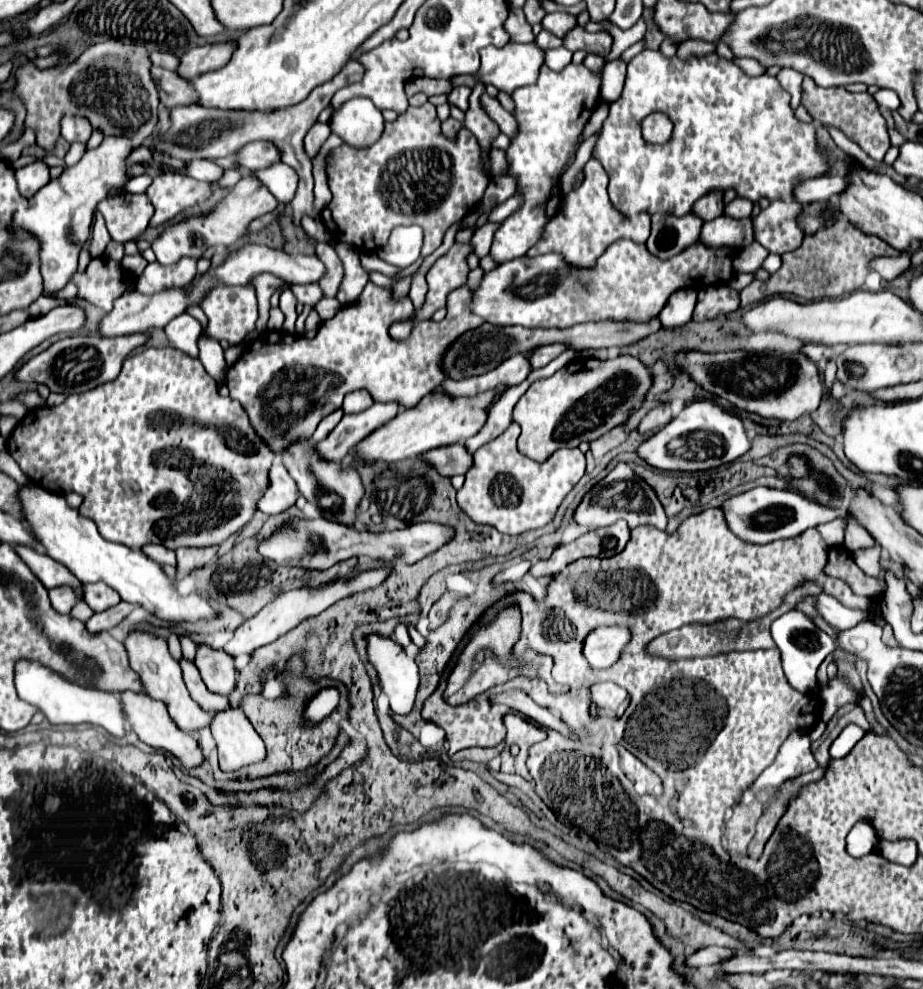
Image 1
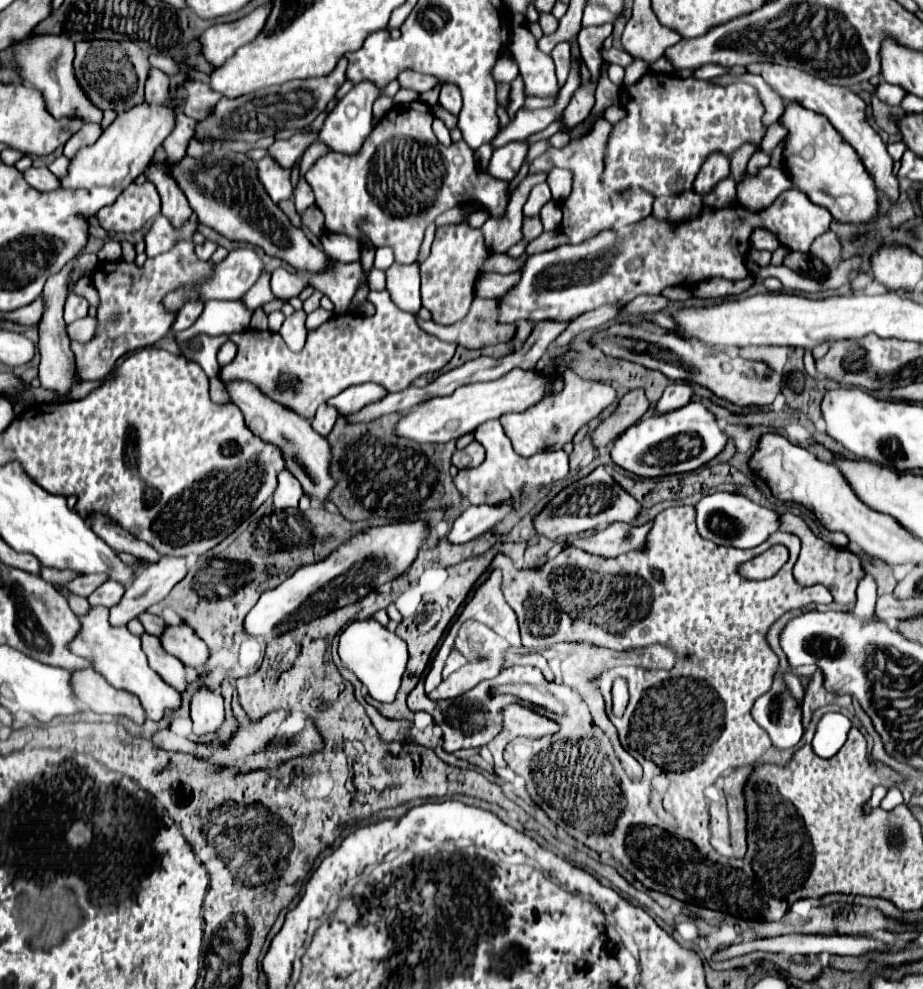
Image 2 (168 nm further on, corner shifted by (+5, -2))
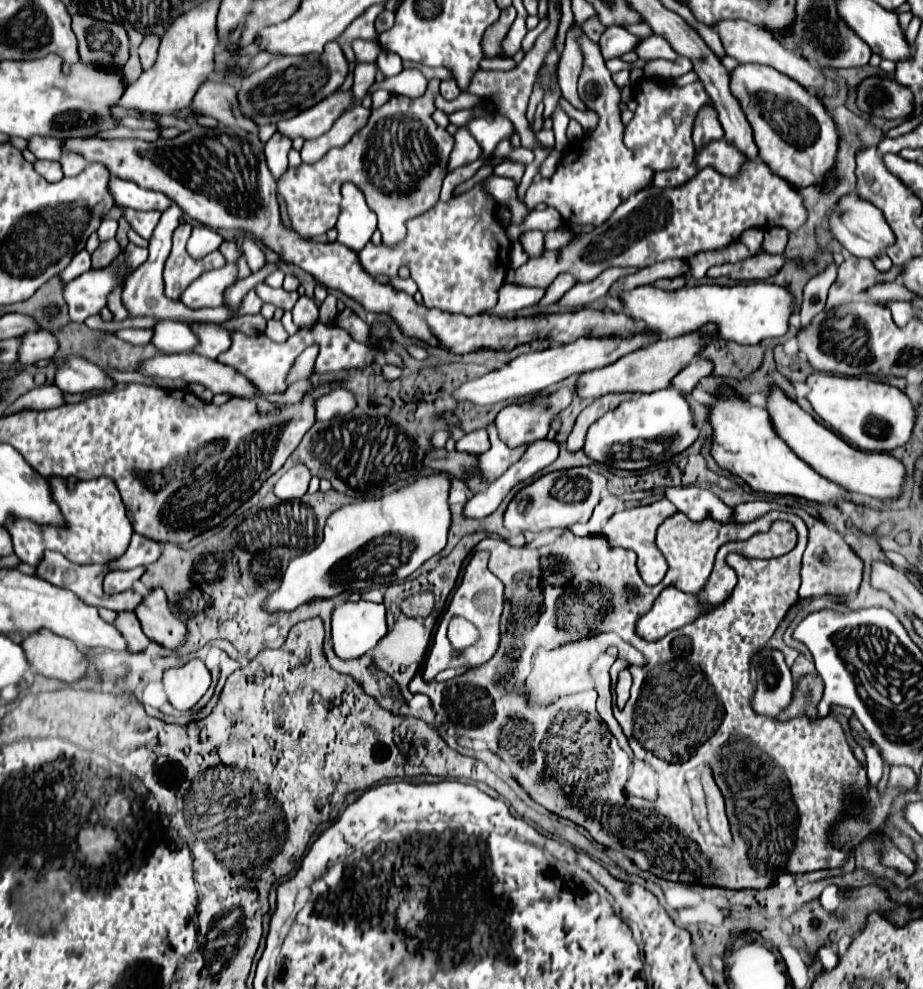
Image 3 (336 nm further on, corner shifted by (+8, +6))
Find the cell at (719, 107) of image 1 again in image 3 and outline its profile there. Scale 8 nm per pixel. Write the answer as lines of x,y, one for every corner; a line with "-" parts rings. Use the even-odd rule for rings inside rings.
643,79
641,85
637,85
635,89
635,99
637,99
637,111
635,117
631,119
631,123
625,129
625,145
633,151
633,155
647,167
651,167
653,171
665,171
665,169
675,169
675,167
683,167
683,165
691,165
693,163
693,141
691,141
691,123
695,119
695,113
705,105
711,103
711,99
707,97
703,85
691,83
685,87
663,87
659,85
655,79

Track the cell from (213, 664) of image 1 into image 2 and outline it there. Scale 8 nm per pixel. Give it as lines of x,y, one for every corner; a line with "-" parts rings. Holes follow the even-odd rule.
174,625
168,627
166,633
160,637
164,649
178,657
186,667
194,669
194,671
204,671
208,667
208,659
210,659
210,649
208,645
194,633
194,629
190,629
188,625

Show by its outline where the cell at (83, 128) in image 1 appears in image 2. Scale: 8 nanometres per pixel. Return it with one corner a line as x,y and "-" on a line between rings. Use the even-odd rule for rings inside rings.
34,37
28,43
14,45
14,51
16,51
16,63
22,79
42,93
46,101
46,109
54,119
78,117
84,125
102,119
102,111
90,105
88,97
82,93
80,85
74,81
74,71
72,71
74,43
72,41
66,41
66,37

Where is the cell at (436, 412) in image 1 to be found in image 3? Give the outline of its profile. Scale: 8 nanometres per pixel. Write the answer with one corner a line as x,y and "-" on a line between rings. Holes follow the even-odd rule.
651,331
645,333
635,333
635,337
627,337
627,335
609,335
609,337
579,337
573,343
567,345
557,345
557,347
549,347
549,349
541,349
541,351
533,351
527,355
519,355
517,359
513,359
511,363
503,365
501,369
487,373
479,379
473,379
465,385
461,385
455,391
455,399
457,401
473,401
477,405
493,405
499,403
503,399
511,399
511,397
521,397
521,395
529,395
535,391
541,391
549,385
559,383
561,379
569,377
569,375
581,375
585,371
593,371
605,365
611,365
613,361
621,359
627,353
633,353
635,349
641,349
645,345
655,343
659,337

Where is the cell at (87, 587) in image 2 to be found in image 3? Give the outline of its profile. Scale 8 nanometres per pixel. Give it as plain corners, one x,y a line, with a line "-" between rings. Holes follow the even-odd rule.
133,533
129,549
115,561
111,561
111,569
133,569
139,565
151,565
161,557
161,543
147,539
139,533

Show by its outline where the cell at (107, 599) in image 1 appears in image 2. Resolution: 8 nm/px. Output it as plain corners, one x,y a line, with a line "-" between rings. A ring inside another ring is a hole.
106,581
106,583
102,583
102,585
88,597
88,601
90,601
92,607
96,607
96,605
112,607
112,605
116,605
116,603
122,599
122,593
124,593
124,591
126,591
126,589
122,589
122,585
118,585
116,581

